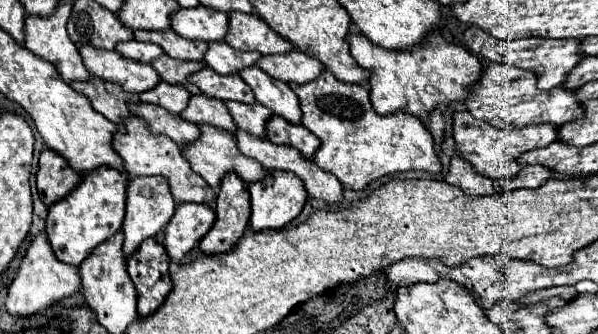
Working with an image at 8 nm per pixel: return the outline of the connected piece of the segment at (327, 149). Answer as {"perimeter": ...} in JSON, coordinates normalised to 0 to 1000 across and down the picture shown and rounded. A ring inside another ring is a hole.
{"perimeter":[[[540,213],[540,225],[520,249],[483,260],[500,290],[507,326],[503,368],[510,368],[510,380],[537,416],[537,440],[523,464],[527,494],[533,482],[533,506],[560,524],[574,560],[604,572],[620,542],[654,518],[737,512],[724,410],[707,380],[707,368],[701,356],[687,356],[687,344],[627,344],[610,254],[580,254],[564,243],[554,213]]]}

